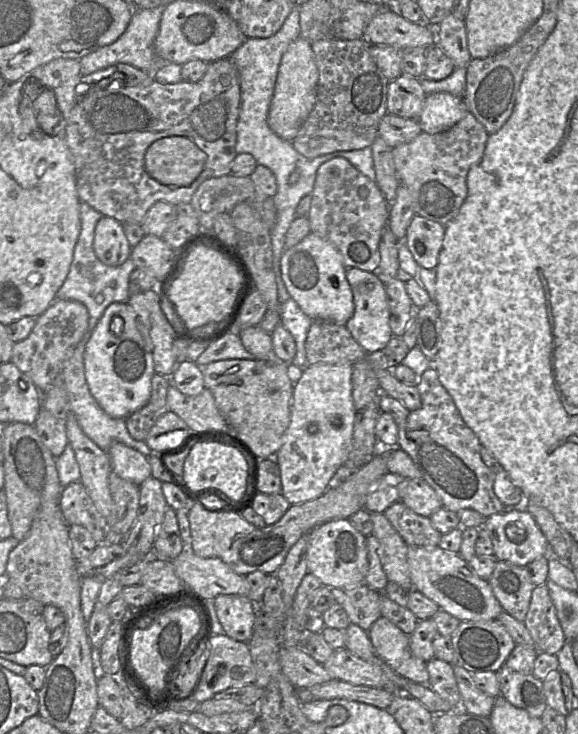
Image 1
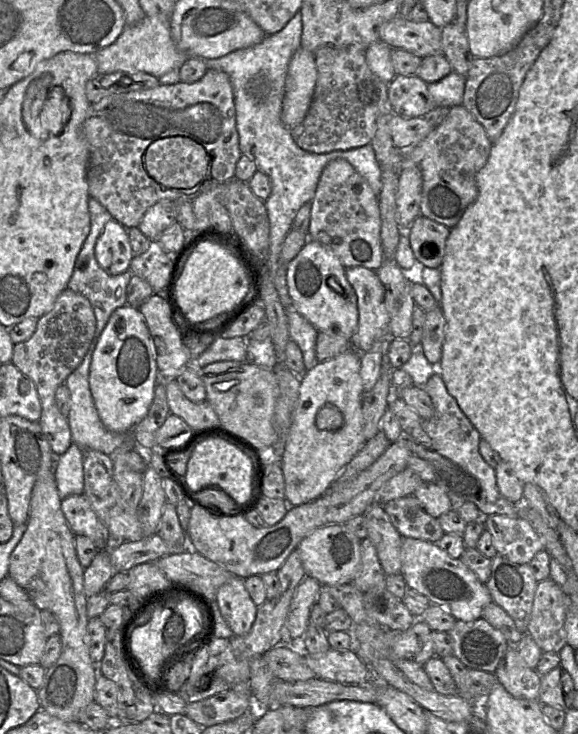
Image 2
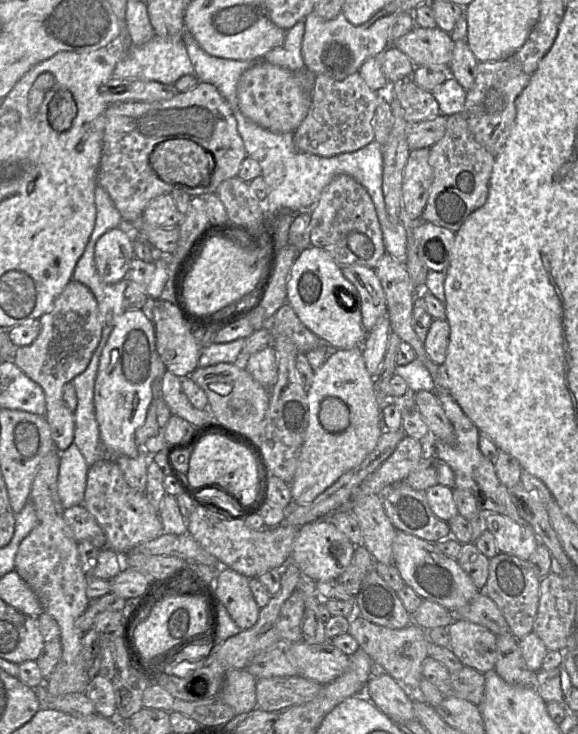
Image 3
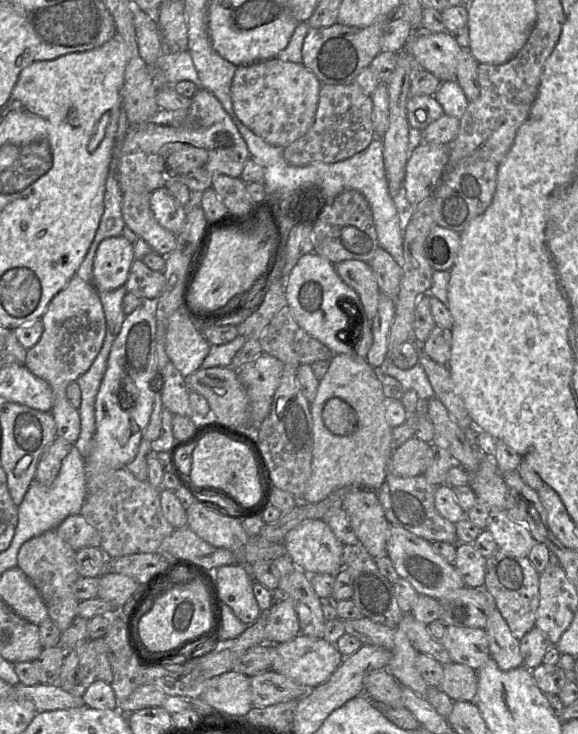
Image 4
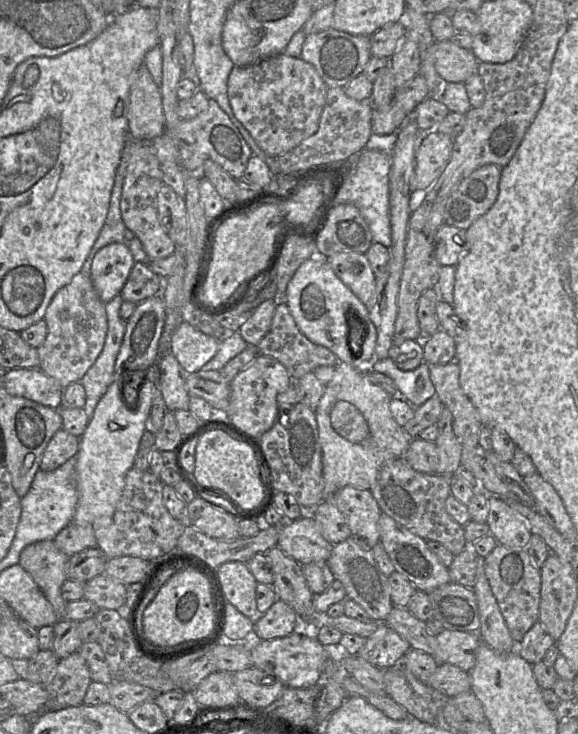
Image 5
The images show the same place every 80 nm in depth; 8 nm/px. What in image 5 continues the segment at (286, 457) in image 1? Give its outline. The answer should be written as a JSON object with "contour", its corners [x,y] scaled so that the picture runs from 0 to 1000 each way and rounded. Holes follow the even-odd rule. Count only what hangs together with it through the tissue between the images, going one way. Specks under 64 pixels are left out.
{"contour":[[[587,493],[545,559],[557,613],[559,681],[573,680],[585,668],[602,661],[638,668],[649,659],[663,632],[671,627],[697,624],[716,598],[680,568],[675,559],[678,540],[640,519],[635,504]],[[590,545],[618,554],[637,576],[640,591],[625,604],[609,604],[595,598],[573,579],[573,559],[580,549]]]}

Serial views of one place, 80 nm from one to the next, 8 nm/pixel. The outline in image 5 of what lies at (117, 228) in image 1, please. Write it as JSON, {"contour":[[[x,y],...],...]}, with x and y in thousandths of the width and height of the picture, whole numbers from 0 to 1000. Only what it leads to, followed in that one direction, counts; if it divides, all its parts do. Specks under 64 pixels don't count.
{"contour":[[[194,331],[164,347],[156,371],[163,394],[178,413],[187,413],[215,392],[234,360],[216,331]]]}

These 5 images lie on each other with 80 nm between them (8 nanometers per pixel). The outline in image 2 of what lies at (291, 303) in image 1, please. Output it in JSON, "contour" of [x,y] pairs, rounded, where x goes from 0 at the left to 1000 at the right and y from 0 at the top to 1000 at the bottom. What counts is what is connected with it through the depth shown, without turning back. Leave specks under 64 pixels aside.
{"contour":[[[509,416],[493,418],[498,433],[500,454],[524,482],[529,504],[552,495],[547,488],[547,463],[550,450],[510,421]]]}

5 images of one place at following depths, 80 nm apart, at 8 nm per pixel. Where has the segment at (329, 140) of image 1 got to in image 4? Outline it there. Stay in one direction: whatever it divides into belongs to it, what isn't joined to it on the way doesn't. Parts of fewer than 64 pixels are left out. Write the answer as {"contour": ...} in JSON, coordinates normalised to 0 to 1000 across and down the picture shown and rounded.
{"contour":[[[614,112],[559,114],[545,163],[536,177],[491,202],[490,213],[503,226],[528,226],[540,221],[580,222],[599,218],[637,200],[647,188],[644,134],[628,127]]]}

